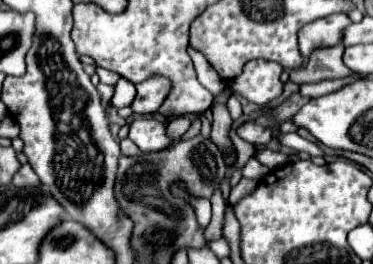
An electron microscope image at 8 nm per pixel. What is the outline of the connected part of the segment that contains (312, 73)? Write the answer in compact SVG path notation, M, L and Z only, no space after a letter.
M342 44L316 48L310 54L310 60L308 60L306 66L296 68L296 70L290 72L290 80L298 82L298 84L304 84L304 82L320 82L320 80L344 78L344 76L348 76L352 72L344 66L342 54L344 54Z

